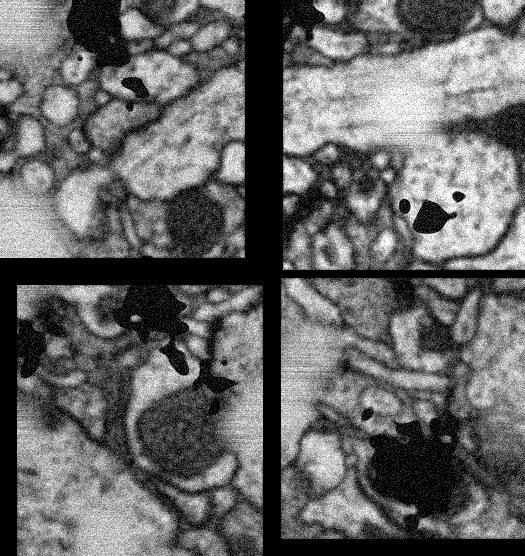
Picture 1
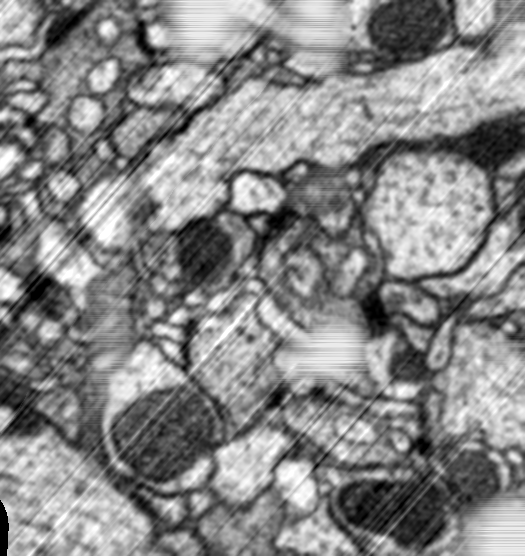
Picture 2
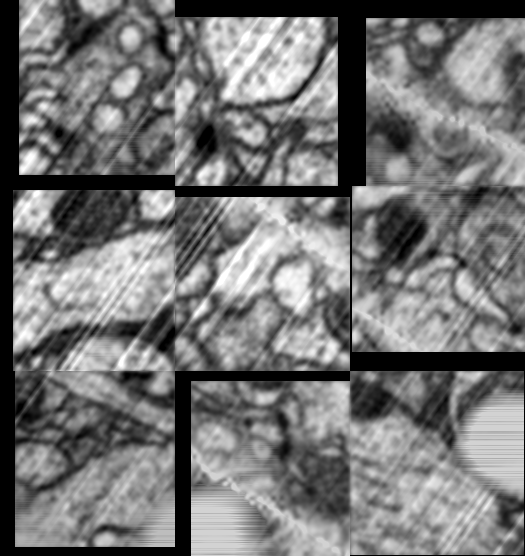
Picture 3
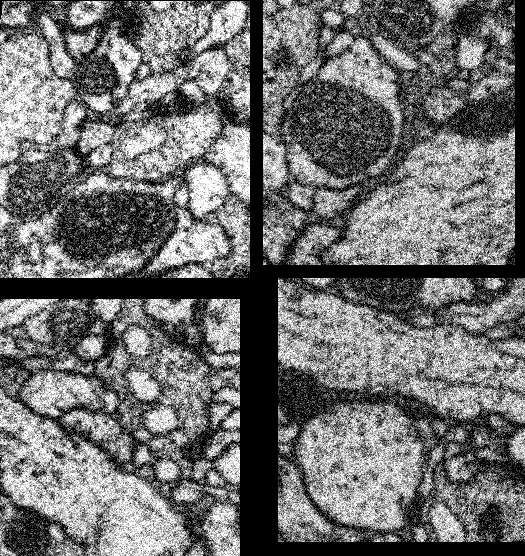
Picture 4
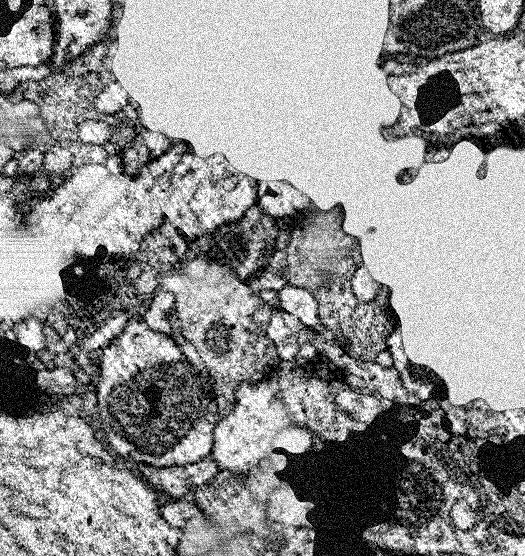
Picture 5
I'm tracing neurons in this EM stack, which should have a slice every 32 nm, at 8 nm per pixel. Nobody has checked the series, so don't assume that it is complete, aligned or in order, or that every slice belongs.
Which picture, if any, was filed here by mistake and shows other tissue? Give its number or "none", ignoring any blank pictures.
none

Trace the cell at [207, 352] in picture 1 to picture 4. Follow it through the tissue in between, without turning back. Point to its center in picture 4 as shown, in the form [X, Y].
[343, 41]

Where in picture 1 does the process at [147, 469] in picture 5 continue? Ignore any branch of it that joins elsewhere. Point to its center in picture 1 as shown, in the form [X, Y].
[196, 508]

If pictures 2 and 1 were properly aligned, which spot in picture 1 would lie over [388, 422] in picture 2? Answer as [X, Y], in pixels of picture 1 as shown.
[414, 394]

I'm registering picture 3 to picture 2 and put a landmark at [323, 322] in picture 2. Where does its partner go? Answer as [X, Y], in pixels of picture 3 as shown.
[519, 300]

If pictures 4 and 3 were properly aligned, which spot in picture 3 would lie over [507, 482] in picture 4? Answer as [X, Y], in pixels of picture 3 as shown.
[483, 206]

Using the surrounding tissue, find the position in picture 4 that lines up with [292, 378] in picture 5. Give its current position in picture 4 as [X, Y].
[204, 112]

